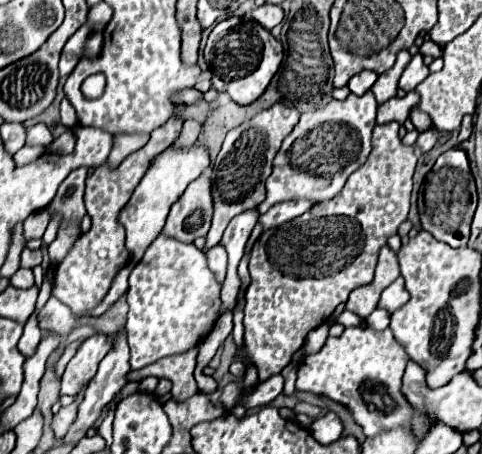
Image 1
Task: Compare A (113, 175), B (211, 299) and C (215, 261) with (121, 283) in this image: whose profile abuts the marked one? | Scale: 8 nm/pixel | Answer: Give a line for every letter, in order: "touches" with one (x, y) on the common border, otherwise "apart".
A: touches (109, 289)
B: touches (129, 277)
C: apart

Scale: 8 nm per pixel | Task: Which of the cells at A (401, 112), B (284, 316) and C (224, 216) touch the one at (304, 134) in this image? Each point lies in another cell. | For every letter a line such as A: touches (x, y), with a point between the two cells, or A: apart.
A: touches (376, 113)
B: touches (353, 171)
C: touches (274, 158)

